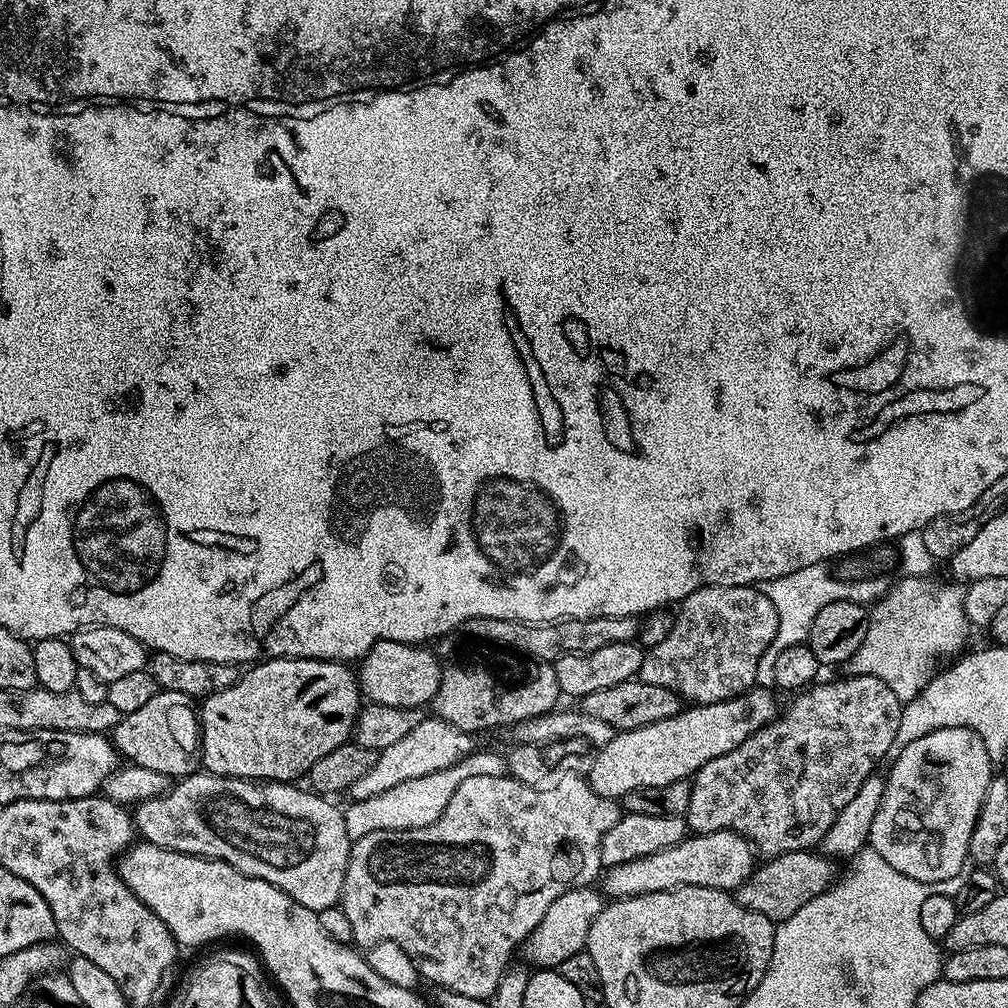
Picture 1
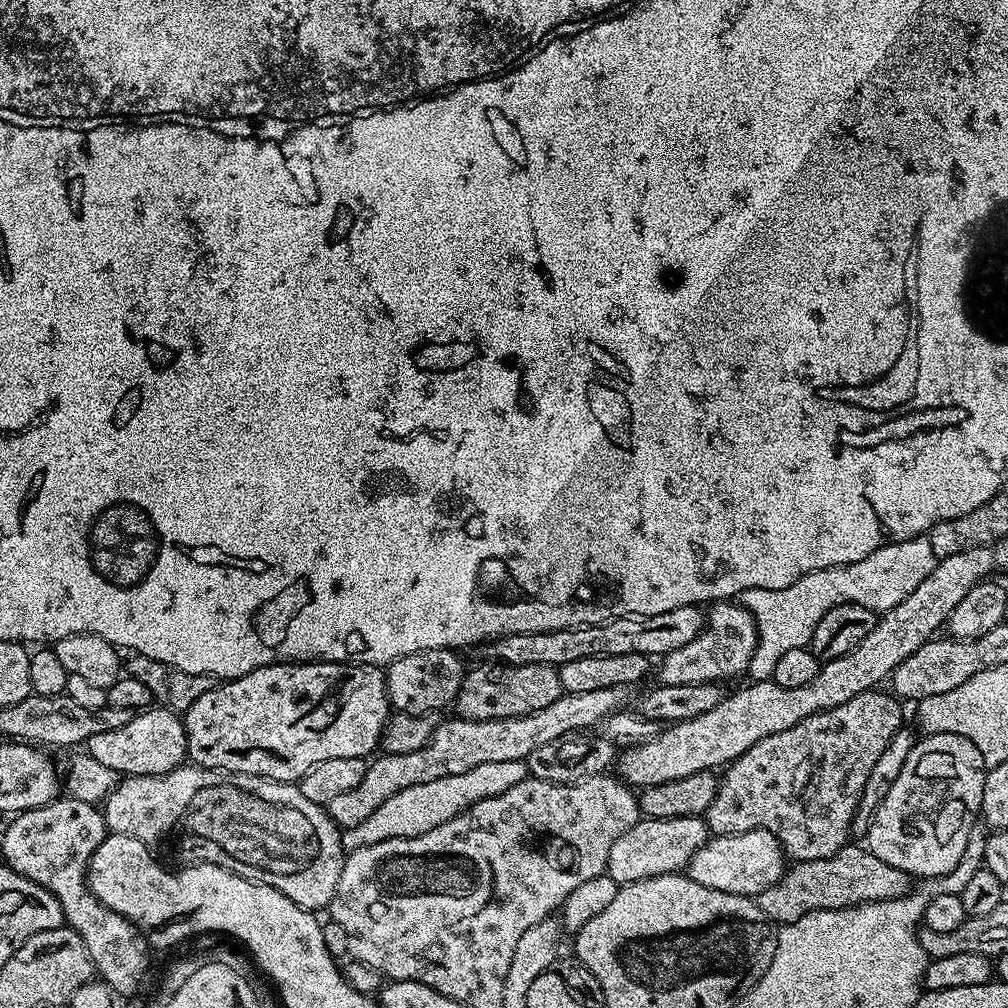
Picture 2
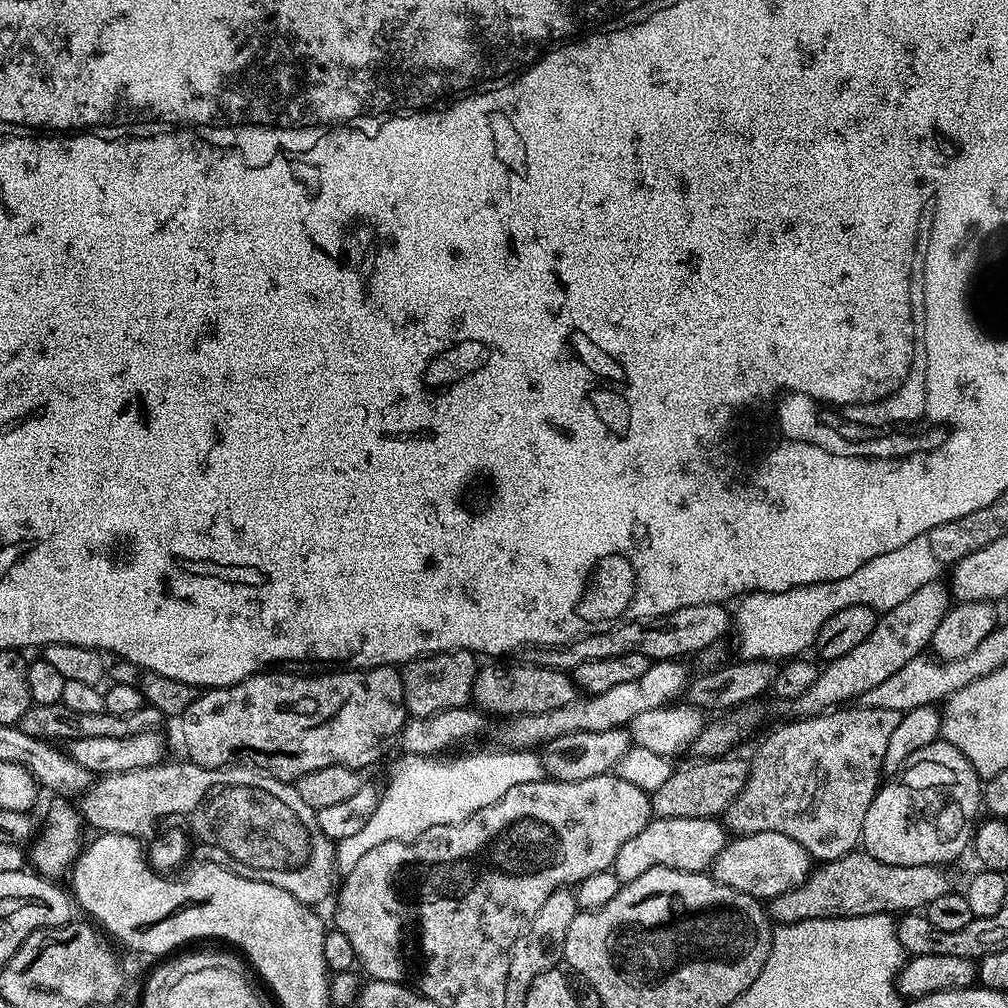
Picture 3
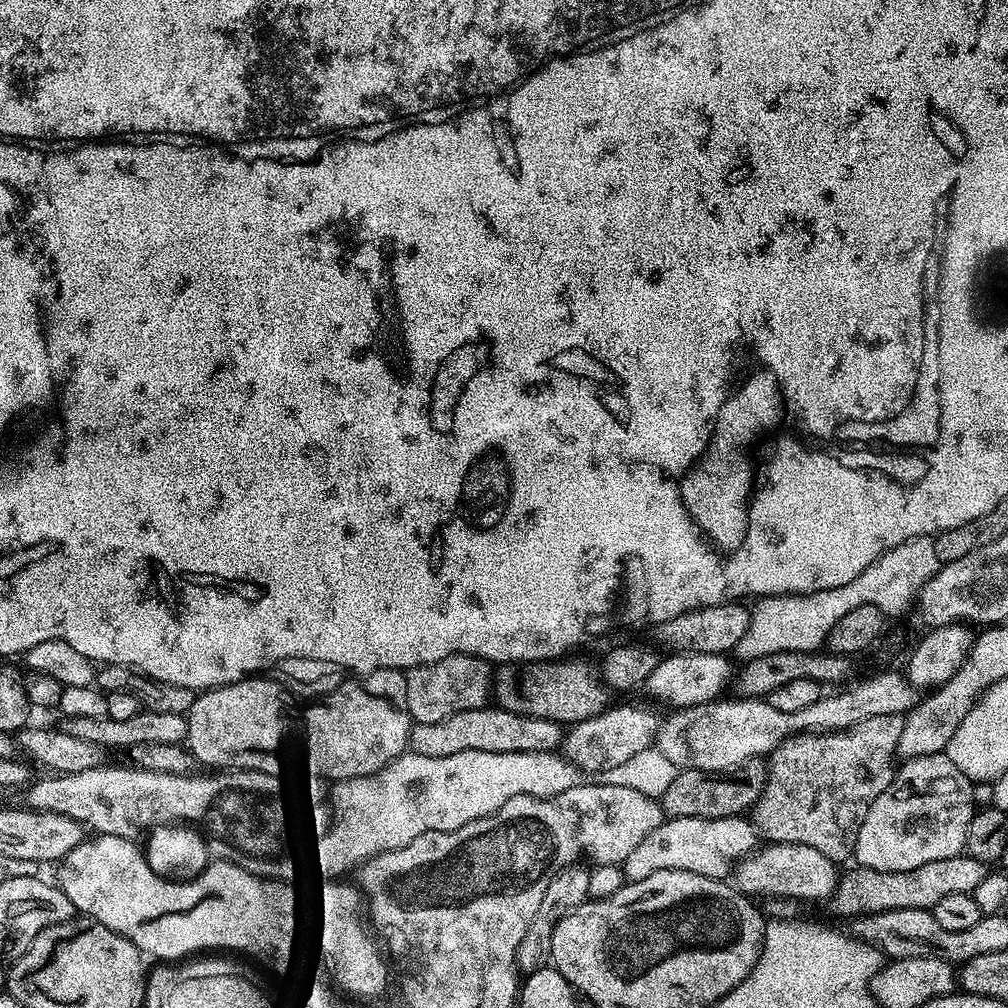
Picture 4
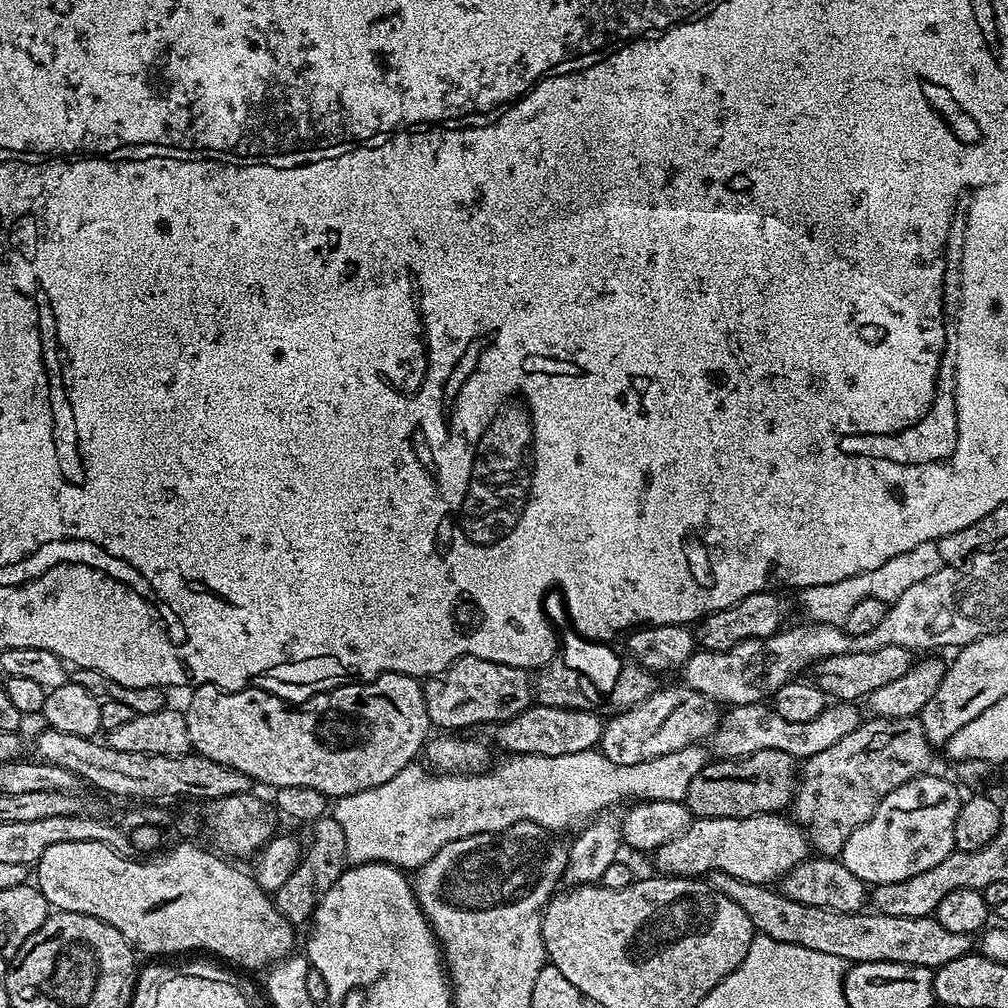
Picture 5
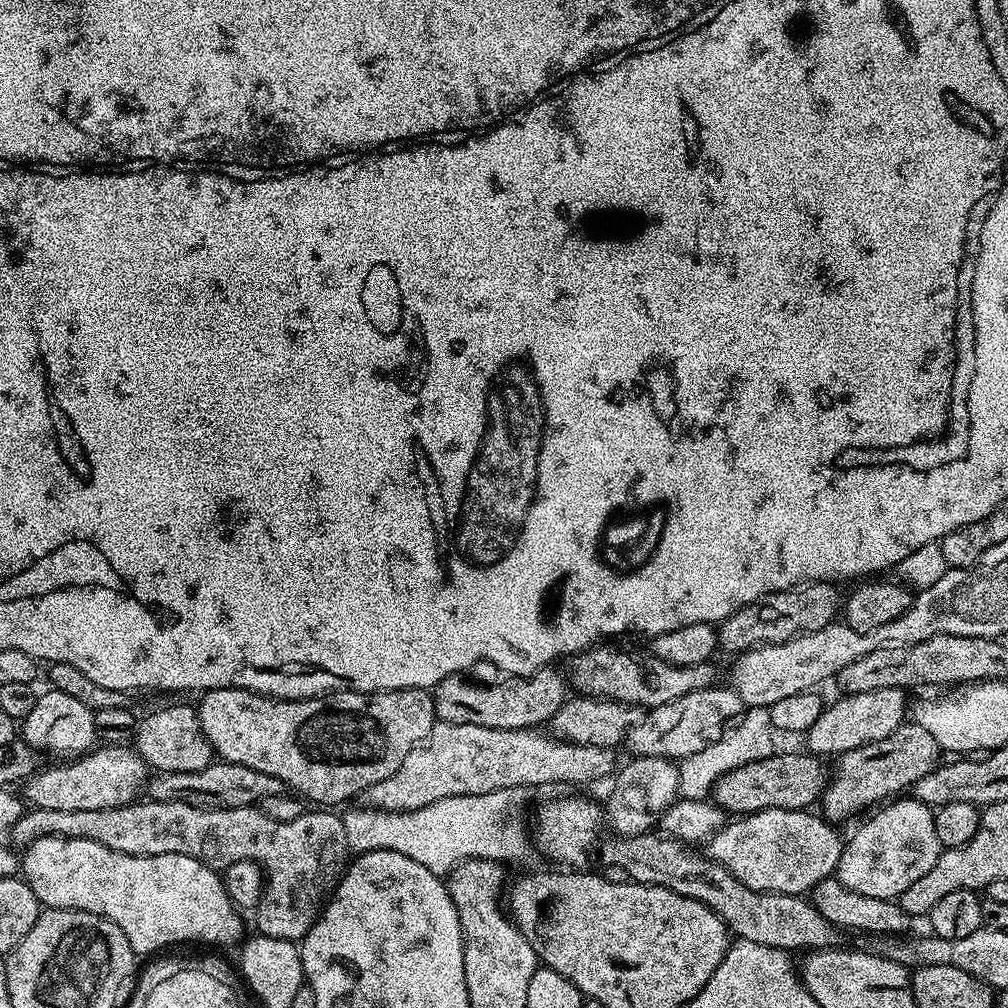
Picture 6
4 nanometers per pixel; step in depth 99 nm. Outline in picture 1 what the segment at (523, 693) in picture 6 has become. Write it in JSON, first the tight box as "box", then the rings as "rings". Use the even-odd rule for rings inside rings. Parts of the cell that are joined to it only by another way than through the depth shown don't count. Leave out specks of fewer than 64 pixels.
{"box":[358,640,444,709],"rings":[[[379,640],[358,664],[358,679],[363,699],[374,704],[399,708],[423,709],[431,705],[438,694],[444,668],[442,663],[440,664],[441,657],[428,648],[431,647],[403,644],[397,640]]]}

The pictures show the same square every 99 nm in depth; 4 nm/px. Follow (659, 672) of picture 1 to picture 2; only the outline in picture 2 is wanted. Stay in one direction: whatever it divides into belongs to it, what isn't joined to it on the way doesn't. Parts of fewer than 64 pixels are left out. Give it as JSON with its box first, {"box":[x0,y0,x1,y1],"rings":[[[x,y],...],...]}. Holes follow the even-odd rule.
{"box":[659,602,756,684],"rings":[[[716,602],[707,609],[706,623],[694,642],[678,646],[659,661],[660,684],[714,684],[744,676],[756,649],[756,618],[739,602]]]}

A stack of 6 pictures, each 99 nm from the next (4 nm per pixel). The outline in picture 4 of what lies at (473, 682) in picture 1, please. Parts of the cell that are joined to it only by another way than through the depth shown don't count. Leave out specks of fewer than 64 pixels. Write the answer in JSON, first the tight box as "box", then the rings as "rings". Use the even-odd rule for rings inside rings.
{"box":[498,658,609,726],"rings":[[[557,658],[554,660],[541,660],[530,664],[518,664],[515,666],[504,666],[498,672],[498,704],[499,707],[517,712],[523,716],[538,716],[553,720],[561,726],[571,726],[594,718],[602,714],[609,707],[609,689],[602,683],[601,677],[596,676],[584,664],[575,664],[572,658]]]}

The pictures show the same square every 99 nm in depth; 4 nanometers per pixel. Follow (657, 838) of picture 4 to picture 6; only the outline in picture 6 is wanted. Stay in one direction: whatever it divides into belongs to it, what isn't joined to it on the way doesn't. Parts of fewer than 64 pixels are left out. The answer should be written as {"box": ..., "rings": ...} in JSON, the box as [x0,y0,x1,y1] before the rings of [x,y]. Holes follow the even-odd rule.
{"box":[706,808,845,897],"rings":[[[768,808],[750,816],[725,823],[719,832],[707,841],[706,855],[727,868],[738,882],[755,892],[779,892],[786,896],[803,897],[812,888],[835,873],[844,853],[845,841],[835,832],[823,815],[811,816],[808,810],[791,812]]]}

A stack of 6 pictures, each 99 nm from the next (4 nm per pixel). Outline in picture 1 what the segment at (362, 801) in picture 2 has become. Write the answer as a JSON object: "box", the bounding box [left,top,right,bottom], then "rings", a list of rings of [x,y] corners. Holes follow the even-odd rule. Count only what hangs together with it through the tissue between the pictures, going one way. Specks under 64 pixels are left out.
{"box":[348,717,476,802],"rings":[[[440,717],[422,718],[418,726],[414,726],[414,729],[401,741],[394,742],[393,745],[379,751],[374,766],[348,789],[352,795],[351,799],[356,802],[365,800],[373,797],[374,794],[385,793],[386,790],[393,789],[401,782],[409,781],[412,778],[426,777],[427,774],[449,768],[472,754],[476,746],[473,740],[475,739],[471,733],[459,731]]]}

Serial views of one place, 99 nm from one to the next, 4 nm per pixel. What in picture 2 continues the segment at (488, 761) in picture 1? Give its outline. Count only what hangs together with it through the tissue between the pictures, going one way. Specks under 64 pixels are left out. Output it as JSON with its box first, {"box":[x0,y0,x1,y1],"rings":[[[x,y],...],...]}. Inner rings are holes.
{"box":[343,760,529,853],"rings":[[[523,760],[486,762],[485,765],[475,766],[472,770],[453,777],[442,777],[437,781],[422,782],[421,785],[410,785],[408,789],[398,790],[386,802],[382,802],[370,818],[343,833],[345,853],[370,846],[374,842],[386,842],[390,838],[426,834],[426,830],[442,826],[442,822],[454,818],[459,812],[465,812],[471,804],[502,794],[510,790],[510,786],[518,786],[518,782],[529,779],[529,776],[527,763]]]}

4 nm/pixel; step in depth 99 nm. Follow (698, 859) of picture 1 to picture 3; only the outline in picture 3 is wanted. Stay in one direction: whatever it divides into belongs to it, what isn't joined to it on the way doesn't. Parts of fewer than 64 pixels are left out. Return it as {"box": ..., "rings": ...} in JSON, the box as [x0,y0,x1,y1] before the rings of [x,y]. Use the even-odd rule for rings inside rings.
{"box":[710,832,814,902],"rings":[[[750,832],[737,835],[734,839],[736,840],[731,839],[720,852],[710,869],[711,875],[715,876],[718,882],[742,894],[750,894],[761,902],[794,890],[813,871],[814,861],[807,850],[798,846],[794,838],[786,838],[786,834]]]}

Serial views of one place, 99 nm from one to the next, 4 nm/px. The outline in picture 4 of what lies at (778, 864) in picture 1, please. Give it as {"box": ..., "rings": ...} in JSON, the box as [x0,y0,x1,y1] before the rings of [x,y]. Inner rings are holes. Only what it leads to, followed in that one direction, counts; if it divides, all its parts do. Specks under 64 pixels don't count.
{"box":[834,854,986,918],"rings":[[[967,854],[926,862],[926,866],[914,866],[914,870],[906,870],[905,872],[875,872],[859,866],[853,867],[853,869],[853,872],[848,872],[845,876],[843,873],[834,893],[837,914],[848,916],[847,918],[871,916],[873,912],[889,912],[890,910],[922,910],[923,908],[931,910],[934,902],[940,901],[946,894],[972,893],[974,886],[978,886],[978,882],[982,882],[982,878],[986,874],[986,866],[983,862],[974,860]]]}

